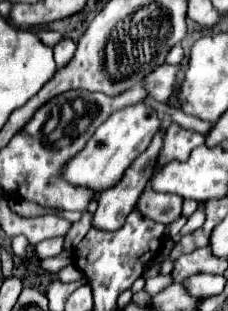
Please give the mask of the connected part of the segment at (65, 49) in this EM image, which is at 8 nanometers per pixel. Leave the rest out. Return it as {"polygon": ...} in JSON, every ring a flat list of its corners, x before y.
{"polygon":[[62,38,62,40,54,46,54,58,56,58,58,68,66,66,66,64,72,60,74,52,76,52,76,44,74,44,70,38]]}

